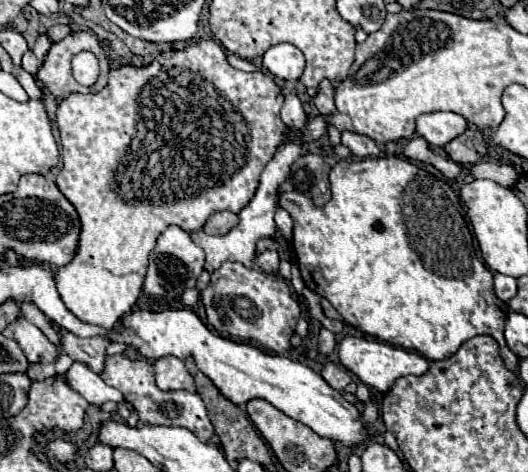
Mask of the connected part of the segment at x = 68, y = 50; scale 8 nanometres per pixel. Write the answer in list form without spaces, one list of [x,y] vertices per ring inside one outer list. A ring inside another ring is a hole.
[[[78,30],[72,32],[70,36],[66,36],[64,40],[52,44],[48,58],[44,60],[42,68],[38,70],[38,78],[44,82],[44,86],[56,96],[56,98],[64,98],[72,92],[98,92],[108,84],[108,56],[100,44],[100,40],[86,30]],[[88,50],[92,54],[96,54],[98,62],[100,62],[100,70],[102,70],[102,78],[96,80],[94,86],[82,86],[74,80],[72,70],[70,70],[70,60],[76,52]]]

